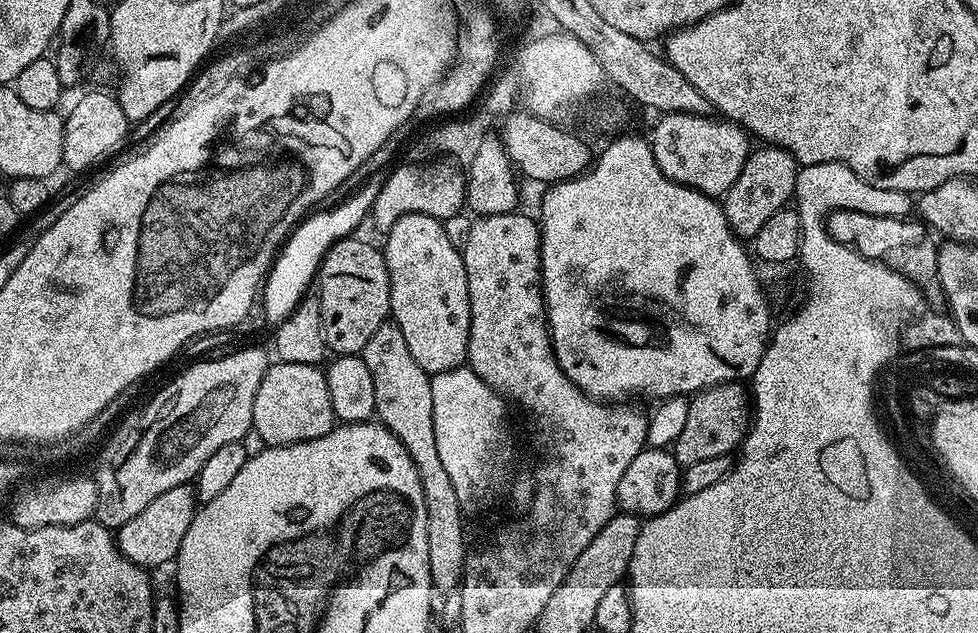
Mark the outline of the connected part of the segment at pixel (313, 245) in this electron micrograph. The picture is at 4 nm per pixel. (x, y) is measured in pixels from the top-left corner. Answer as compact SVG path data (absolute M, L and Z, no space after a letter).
M377 171L367 178L361 189L351 194L348 199L339 203L329 211L315 211L307 215L289 233L289 237L281 245L280 251L273 260L260 294L260 306L263 319L269 325L281 324L300 304L309 291L308 286L315 281L321 262L329 249L339 240L347 239L362 222L369 217L378 196L378 191L385 182L387 173Z

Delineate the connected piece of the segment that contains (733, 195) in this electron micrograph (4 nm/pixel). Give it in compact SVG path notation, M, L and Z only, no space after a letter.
M756 147L749 151L748 160L742 166L738 178L734 178L734 186L730 186L730 190L722 197L726 222L732 227L732 233L744 242L751 241L758 234L758 229L769 220L770 214L785 207L796 191L796 159L784 148Z

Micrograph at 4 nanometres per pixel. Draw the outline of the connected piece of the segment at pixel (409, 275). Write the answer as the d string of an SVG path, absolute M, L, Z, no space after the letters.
M414 210L410 214L406 214L402 218L391 221L388 232L388 241L382 244L384 253L384 261L388 267L388 277L390 278L390 316L394 323L398 326L398 330L402 330L402 338L406 338L406 346L410 346L410 354L414 358L414 362L418 362L418 366L422 366L422 370L429 374L445 372L446 370L454 370L461 367L468 359L468 331L470 330L470 294L466 286L466 270L464 269L464 258L461 249L454 241L448 237L448 232L435 220L435 215L429 214L424 210Z

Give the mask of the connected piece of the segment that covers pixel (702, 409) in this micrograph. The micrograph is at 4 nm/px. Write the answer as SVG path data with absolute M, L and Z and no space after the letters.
M729 382L703 388L689 399L689 414L682 434L674 443L677 464L683 466L702 462L705 458L718 458L735 453L743 444L752 423L754 411L750 392L743 383Z

